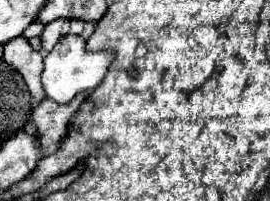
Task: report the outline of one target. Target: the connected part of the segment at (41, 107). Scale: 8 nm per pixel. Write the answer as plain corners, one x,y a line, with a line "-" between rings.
78,94
74,102
70,104
58,104
50,100
42,100
34,110
32,110
32,120
36,124
36,138
42,146
42,150
50,150
54,144
58,144
64,134
67,134
68,124
76,108
84,102
86,94

